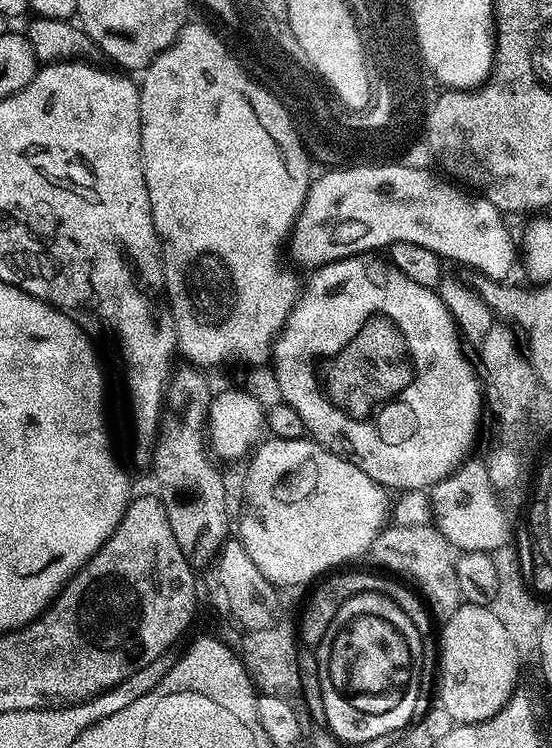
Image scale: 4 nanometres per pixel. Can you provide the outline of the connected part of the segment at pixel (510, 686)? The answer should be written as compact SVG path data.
M465 602L448 620L443 621L442 635L438 640L438 669L440 668L439 707L450 714L457 725L478 724L493 719L506 706L506 702L517 691L516 679L520 676L522 657L514 646L506 626L495 617L491 607Z

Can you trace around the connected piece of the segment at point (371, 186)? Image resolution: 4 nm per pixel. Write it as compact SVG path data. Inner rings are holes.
M390 163L364 169L364 172L350 172L346 166L340 166L337 172L328 172L317 180L315 177L308 185L304 204L291 227L286 252L288 250L292 255L294 263L307 270L315 270L323 264L344 260L347 256L372 254L398 242L410 242L434 250L445 261L457 260L460 264L469 264L482 277L488 276L497 282L507 281L512 267L518 264L518 246L514 240L512 242L512 236L504 225L505 217L489 200L469 194L443 175L435 176L426 169L424 166L407 168Z

